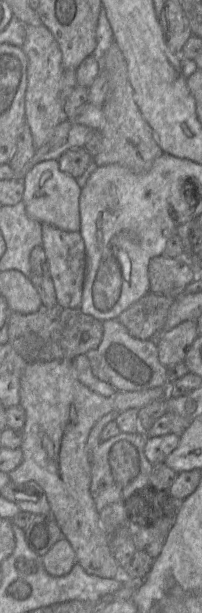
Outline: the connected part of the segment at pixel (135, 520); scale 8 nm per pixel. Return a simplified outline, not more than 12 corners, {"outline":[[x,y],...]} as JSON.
{"outline":[[148,484],[125,501],[127,524],[148,527],[181,501]]}

